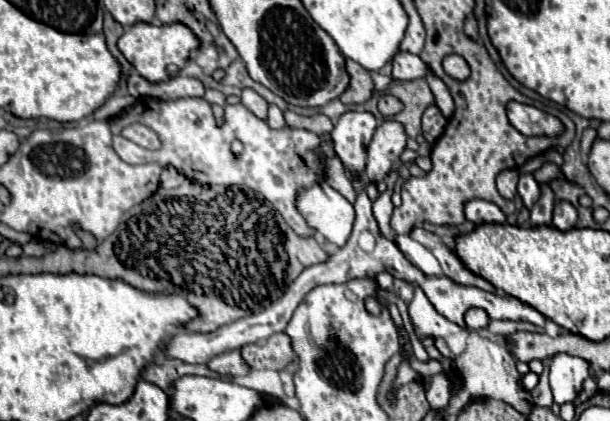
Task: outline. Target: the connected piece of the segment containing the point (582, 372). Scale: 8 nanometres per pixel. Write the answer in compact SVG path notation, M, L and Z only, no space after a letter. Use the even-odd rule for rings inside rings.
M554 354L550 364L550 388L554 402L572 402L582 390L582 382L592 376L588 362L570 354Z

